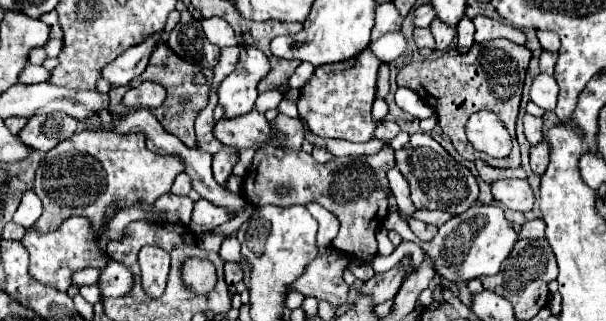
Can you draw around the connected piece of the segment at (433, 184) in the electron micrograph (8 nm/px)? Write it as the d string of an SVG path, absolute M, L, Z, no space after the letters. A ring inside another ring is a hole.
M417 132L403 150L395 152L397 168L411 186L411 200L419 210L443 210L457 216L471 208L479 196L479 186L469 168L459 164L437 140Z

